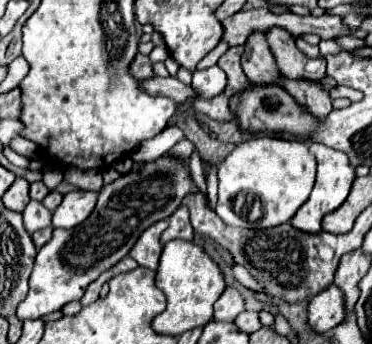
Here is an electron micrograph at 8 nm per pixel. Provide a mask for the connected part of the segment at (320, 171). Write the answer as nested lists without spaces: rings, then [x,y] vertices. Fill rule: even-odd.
[[[311,144],[311,152],[317,158],[317,180],[315,180],[315,188],[313,188],[309,200],[301,206],[301,212],[297,212],[297,216],[293,216],[293,220],[291,220],[291,224],[297,230],[309,232],[309,234],[323,230],[321,228],[323,216],[329,214],[329,212],[333,212],[333,210],[337,210],[345,202],[345,198],[347,198],[347,194],[351,190],[351,184],[355,180],[355,168],[349,164],[349,158],[345,156],[345,152],[333,150],[333,148],[325,146],[325,144]]]

